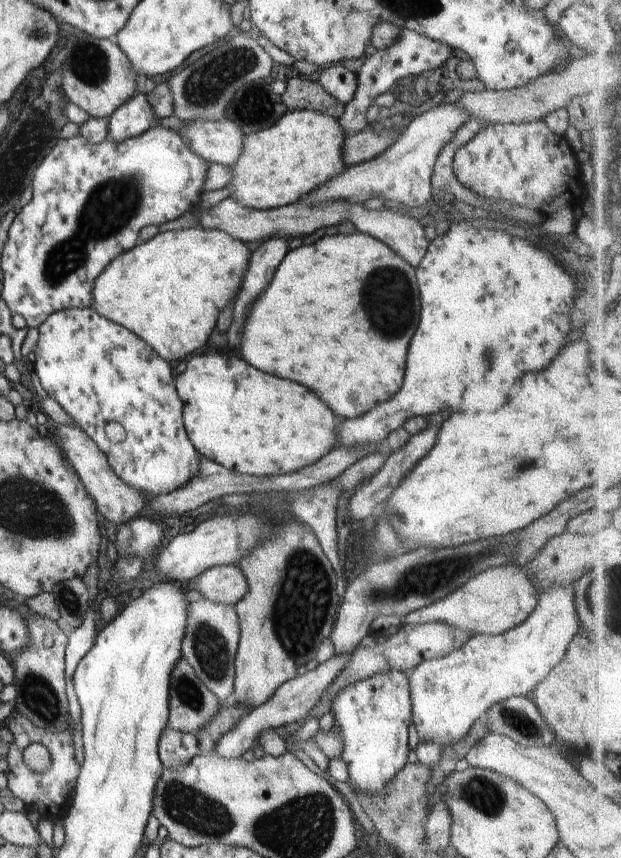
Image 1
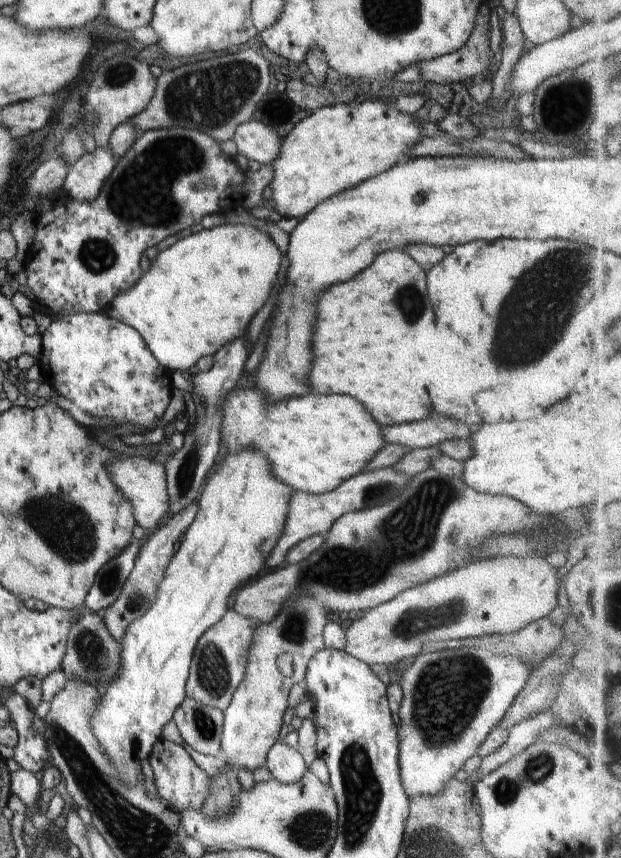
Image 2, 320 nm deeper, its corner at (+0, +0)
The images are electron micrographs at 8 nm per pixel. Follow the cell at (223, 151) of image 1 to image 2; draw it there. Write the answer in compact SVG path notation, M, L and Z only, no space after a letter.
M261 120L242 123L233 136L237 152L261 165L271 165L280 154L281 136Z

